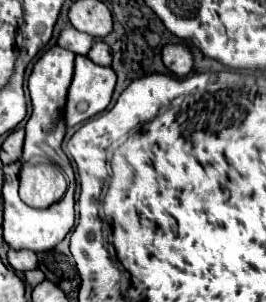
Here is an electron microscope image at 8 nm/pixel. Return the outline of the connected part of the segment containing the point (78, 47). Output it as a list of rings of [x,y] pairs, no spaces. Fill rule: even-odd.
[[[64,29],[58,37],[58,45],[76,53],[76,55],[88,55],[88,51],[94,45],[94,39],[86,33],[76,31],[76,29]]]

